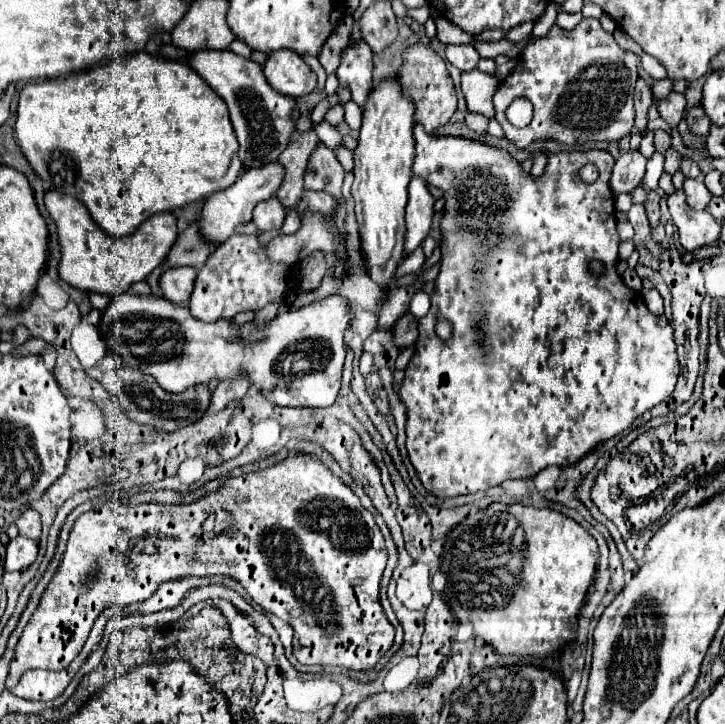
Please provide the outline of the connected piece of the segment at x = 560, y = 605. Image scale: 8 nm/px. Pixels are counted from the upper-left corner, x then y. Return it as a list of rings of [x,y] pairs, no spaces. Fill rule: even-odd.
[[[513,504],[507,506],[507,514],[497,514],[495,522],[489,520],[489,508],[469,512],[469,516],[447,534],[441,568],[445,570],[447,582],[451,582],[445,584],[451,612],[459,622],[471,624],[475,636],[483,638],[499,654],[547,658],[551,652],[565,648],[577,638],[577,614],[593,582],[597,558],[599,550],[595,538],[575,520],[555,510]]]

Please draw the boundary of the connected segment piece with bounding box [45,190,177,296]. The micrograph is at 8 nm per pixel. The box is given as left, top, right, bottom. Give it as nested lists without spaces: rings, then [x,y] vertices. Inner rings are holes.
[[[49,190],[45,194],[45,208],[55,220],[59,232],[59,244],[63,252],[59,276],[67,284],[87,292],[99,292],[107,296],[119,296],[121,292],[127,292],[131,284],[145,280],[165,260],[177,238],[177,218],[173,212],[153,214],[133,234],[117,238],[101,230],[89,216],[89,210],[69,194]]]

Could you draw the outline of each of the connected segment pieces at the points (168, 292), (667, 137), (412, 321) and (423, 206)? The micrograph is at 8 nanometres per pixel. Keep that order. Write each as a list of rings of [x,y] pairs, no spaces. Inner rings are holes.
[[[179,266],[179,268],[167,268],[161,276],[161,290],[167,300],[173,300],[173,304],[185,306],[189,304],[193,284],[195,284],[197,270],[191,266]]]
[[[665,130],[654,131],[654,146],[656,151],[665,152],[671,146],[671,134]]]
[[[407,312],[403,318],[399,318],[395,328],[393,328],[395,344],[401,346],[401,348],[411,346],[417,340],[417,336],[419,336],[419,328],[417,326],[419,326],[419,320],[411,312]]]
[[[413,176],[409,184],[409,202],[407,202],[407,238],[405,238],[405,252],[411,254],[427,236],[433,220],[433,204],[435,198],[431,196],[427,182],[419,176]]]

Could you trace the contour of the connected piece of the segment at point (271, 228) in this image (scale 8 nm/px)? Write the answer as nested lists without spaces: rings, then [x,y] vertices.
[[[271,196],[269,200],[257,204],[253,212],[253,222],[261,232],[279,232],[279,228],[285,222],[285,208],[277,200],[277,196]]]

